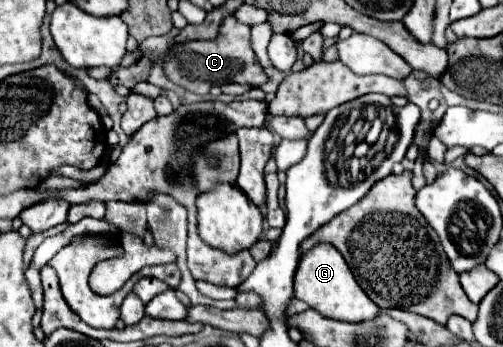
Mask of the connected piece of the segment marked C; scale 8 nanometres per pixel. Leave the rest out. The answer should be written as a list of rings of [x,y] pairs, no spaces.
[[[226,16],[220,24],[220,32],[216,38],[188,40],[188,42],[170,46],[164,52],[164,62],[162,62],[162,70],[166,78],[182,86],[184,90],[200,94],[200,96],[208,94],[212,86],[222,86],[228,82],[240,82],[240,84],[250,84],[250,86],[264,84],[268,78],[250,48],[248,30],[250,26],[240,24],[234,16]]]

